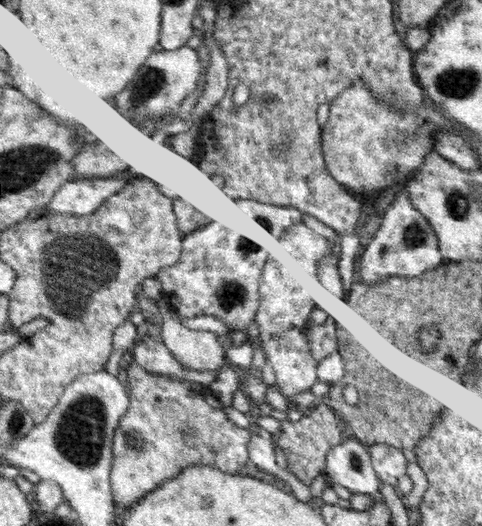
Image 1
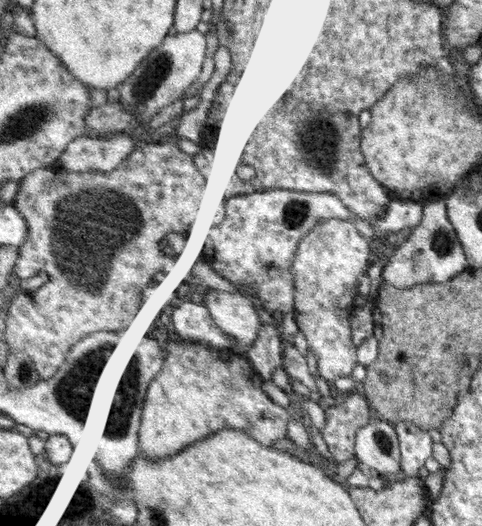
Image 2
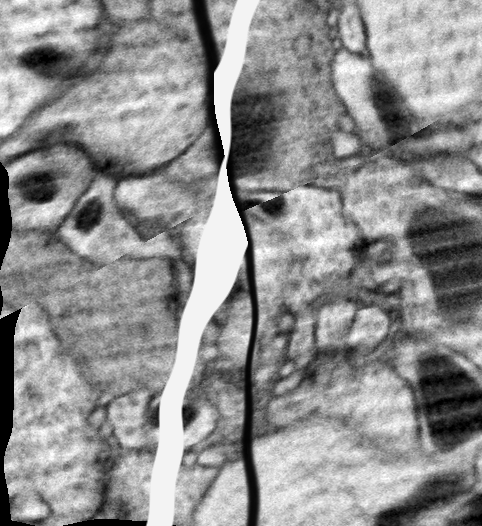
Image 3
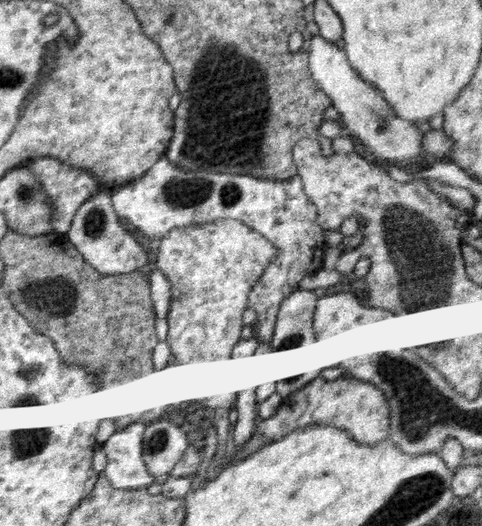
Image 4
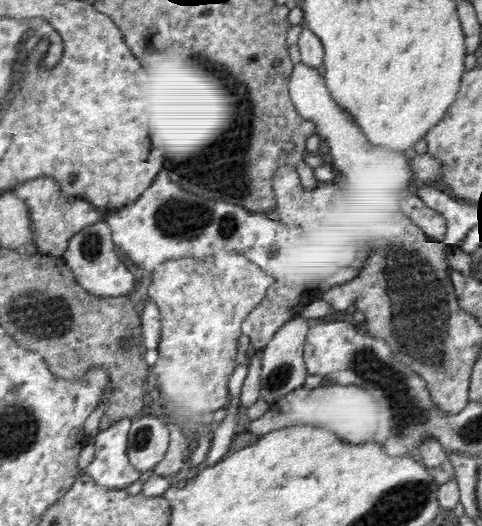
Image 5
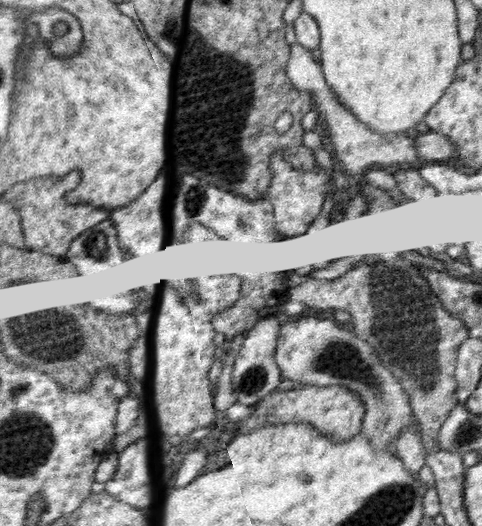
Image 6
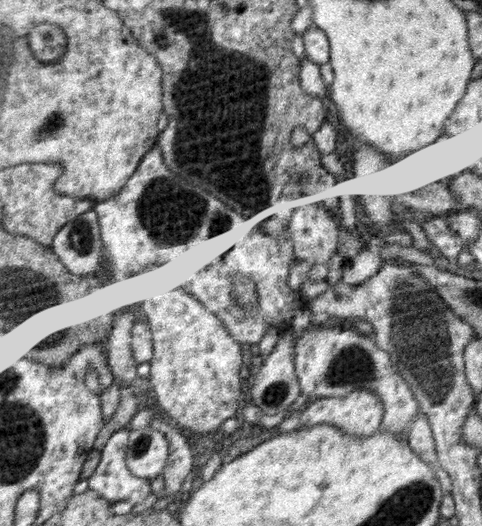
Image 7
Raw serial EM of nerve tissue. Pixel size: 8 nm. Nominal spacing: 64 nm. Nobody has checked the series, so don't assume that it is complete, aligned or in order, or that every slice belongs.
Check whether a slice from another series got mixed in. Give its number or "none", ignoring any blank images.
none

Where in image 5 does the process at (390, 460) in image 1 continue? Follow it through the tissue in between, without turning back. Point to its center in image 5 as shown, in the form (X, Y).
(111, 467)

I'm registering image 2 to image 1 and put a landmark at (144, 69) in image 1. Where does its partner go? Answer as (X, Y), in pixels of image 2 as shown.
(158, 50)

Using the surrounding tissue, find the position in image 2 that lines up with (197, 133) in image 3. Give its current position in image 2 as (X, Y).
(366, 152)

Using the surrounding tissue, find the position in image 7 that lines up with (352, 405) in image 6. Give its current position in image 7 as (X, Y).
(367, 413)

